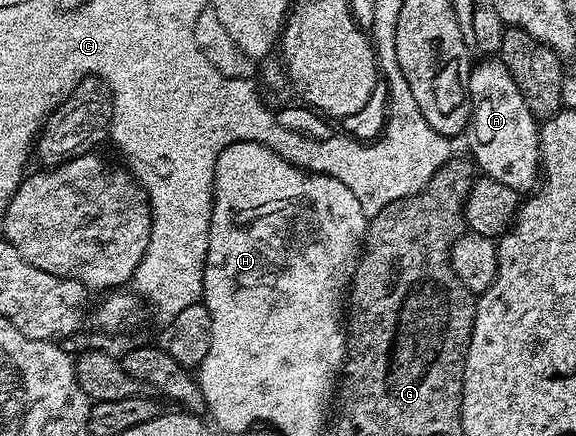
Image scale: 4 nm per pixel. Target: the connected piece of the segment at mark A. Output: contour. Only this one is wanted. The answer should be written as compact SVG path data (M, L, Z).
M482 58L470 70L470 122L466 125L464 141L470 147L477 171L483 177L490 177L496 182L510 186L519 194L530 194L535 191L540 180L540 161L542 151L538 145L539 121L530 112L524 102L524 94L520 94L520 86L508 74L508 66L504 66L501 58Z

